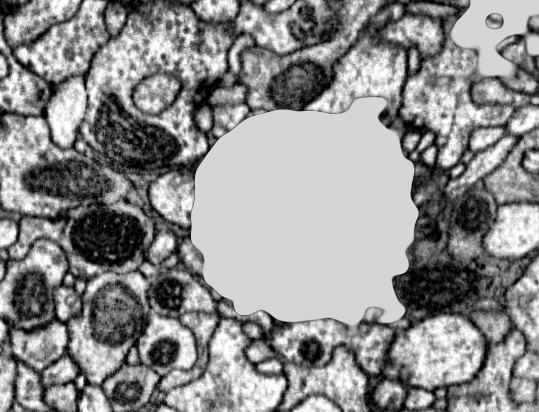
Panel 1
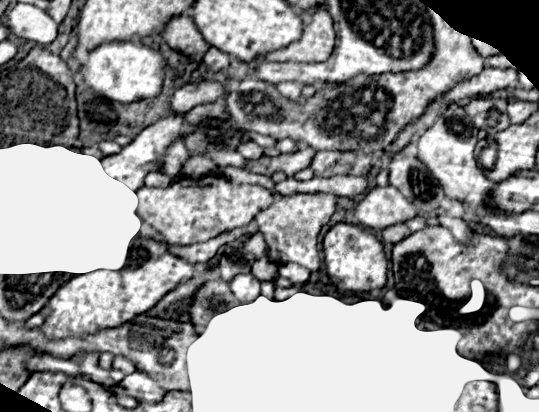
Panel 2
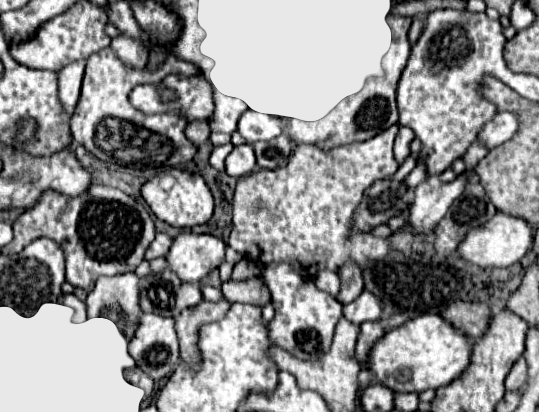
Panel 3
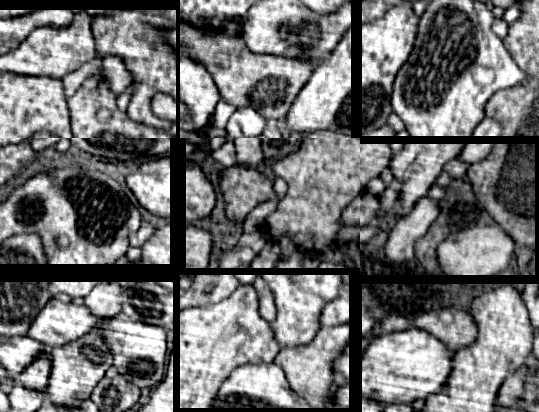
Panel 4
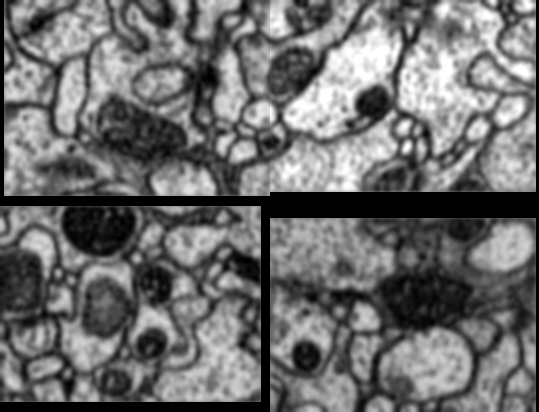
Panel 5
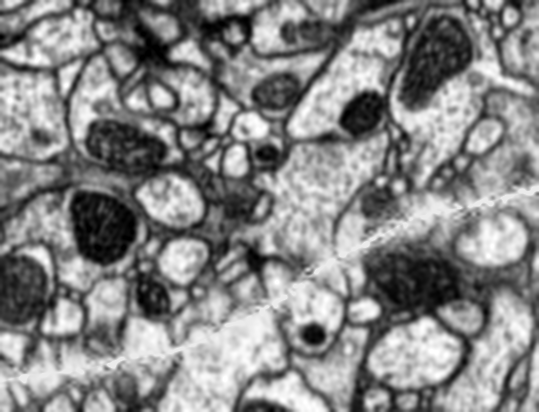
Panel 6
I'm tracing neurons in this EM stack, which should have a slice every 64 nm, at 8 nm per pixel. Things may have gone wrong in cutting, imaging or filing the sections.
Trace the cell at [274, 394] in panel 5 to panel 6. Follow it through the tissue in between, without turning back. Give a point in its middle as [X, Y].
[198, 411]

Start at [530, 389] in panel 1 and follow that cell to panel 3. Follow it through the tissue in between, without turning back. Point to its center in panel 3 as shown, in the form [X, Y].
[510, 403]

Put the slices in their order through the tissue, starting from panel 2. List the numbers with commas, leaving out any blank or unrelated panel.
2, 4, 6, 3, 5, 1

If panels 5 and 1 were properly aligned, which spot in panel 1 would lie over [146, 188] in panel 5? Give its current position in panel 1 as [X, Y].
[142, 199]

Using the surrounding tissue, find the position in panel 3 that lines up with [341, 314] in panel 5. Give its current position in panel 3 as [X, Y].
[345, 303]

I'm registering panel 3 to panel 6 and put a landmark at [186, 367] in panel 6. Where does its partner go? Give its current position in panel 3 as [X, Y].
[181, 372]

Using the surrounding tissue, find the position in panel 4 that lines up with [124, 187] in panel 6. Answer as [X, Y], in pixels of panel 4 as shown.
[120, 174]

